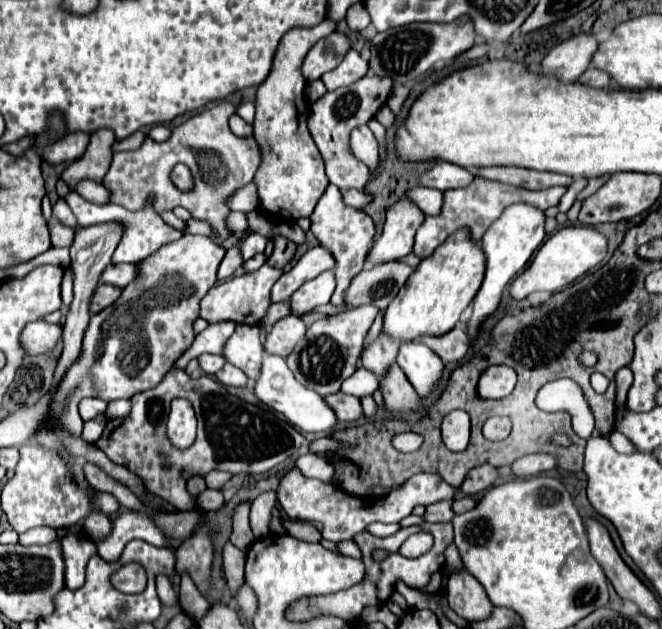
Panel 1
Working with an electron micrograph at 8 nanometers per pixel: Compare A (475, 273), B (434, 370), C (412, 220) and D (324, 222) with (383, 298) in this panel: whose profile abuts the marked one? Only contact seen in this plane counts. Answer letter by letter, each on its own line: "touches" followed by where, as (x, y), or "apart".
A: touches (400, 289)
B: apart
C: touches (384, 263)
D: touches (350, 286)

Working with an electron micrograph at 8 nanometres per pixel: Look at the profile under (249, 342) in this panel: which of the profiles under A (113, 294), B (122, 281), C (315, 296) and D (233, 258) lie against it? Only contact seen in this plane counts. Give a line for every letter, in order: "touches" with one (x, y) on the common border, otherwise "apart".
A: apart
B: apart
C: apart
D: apart

